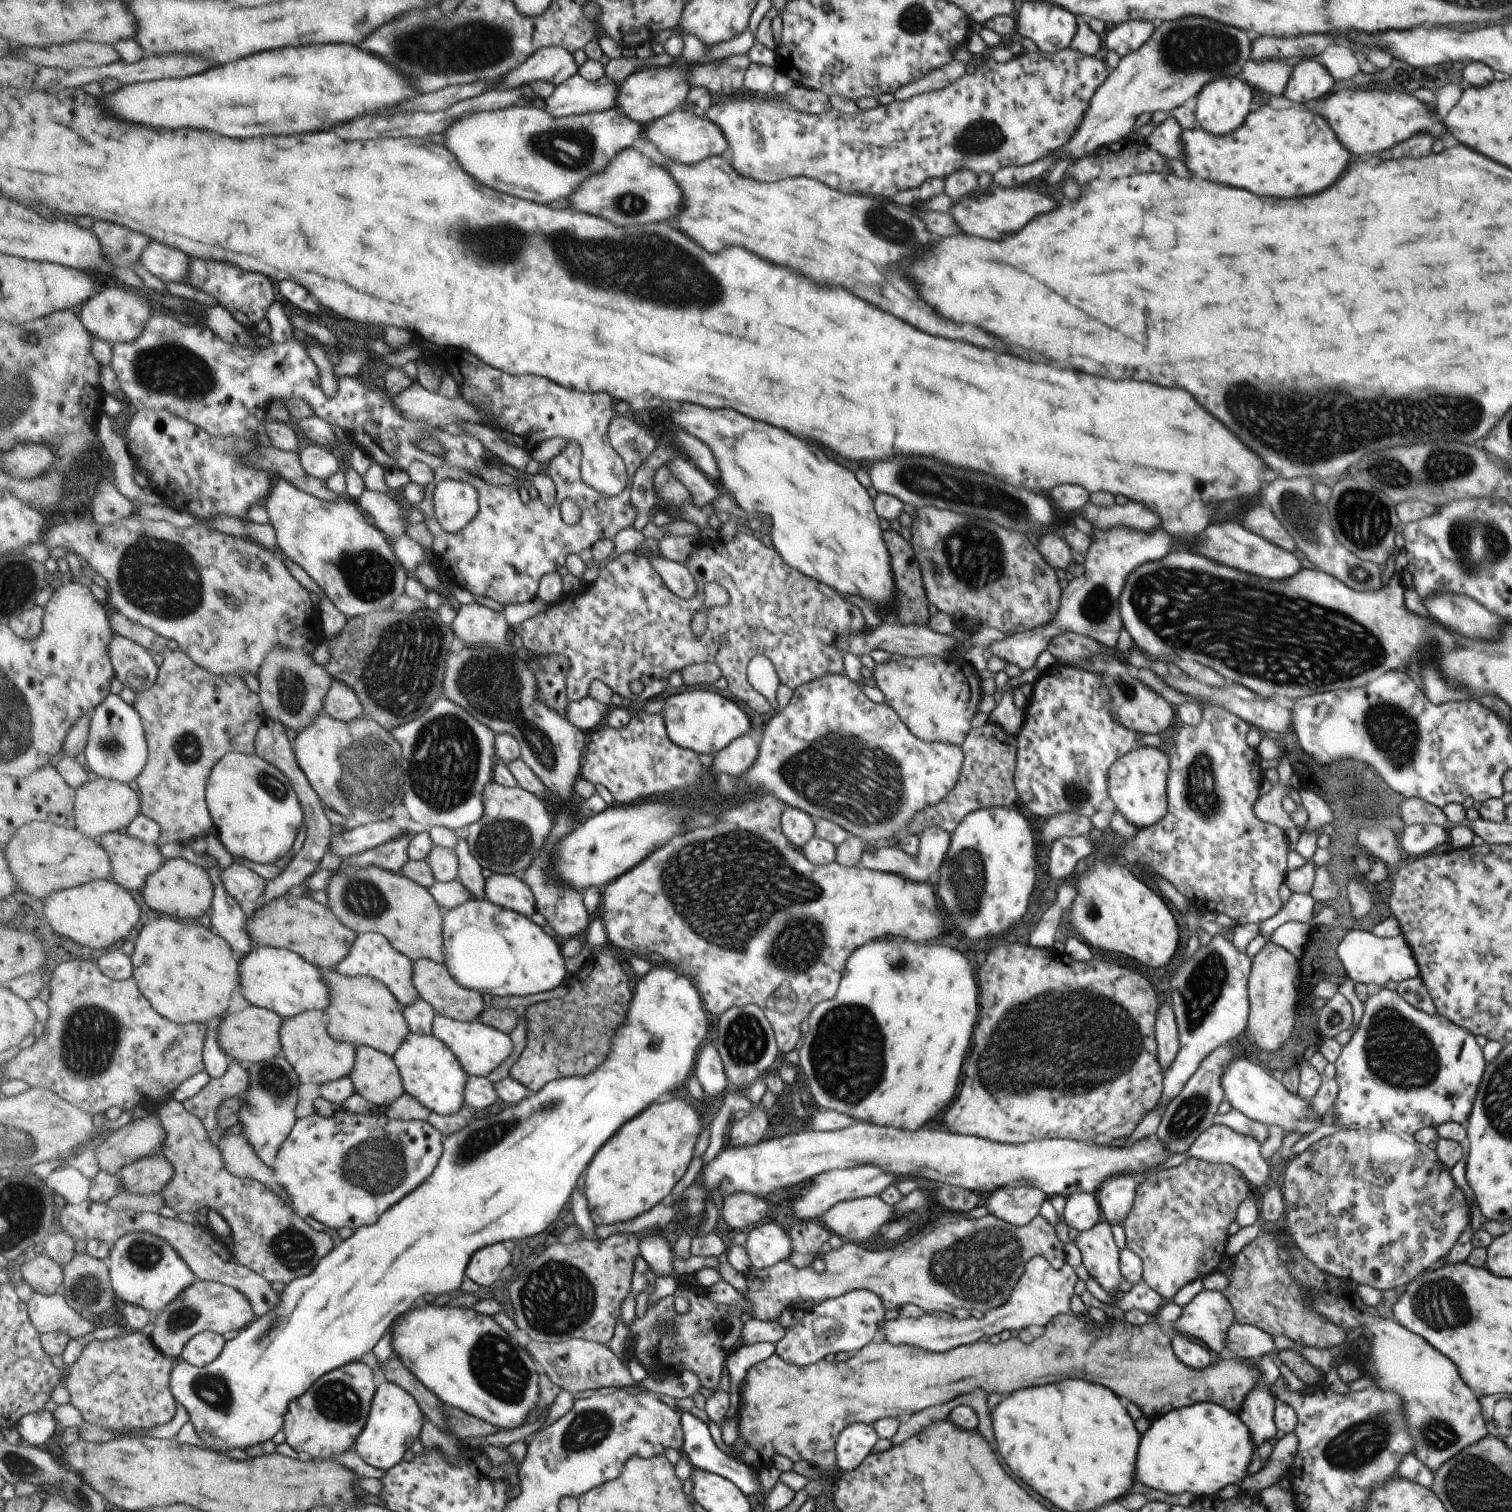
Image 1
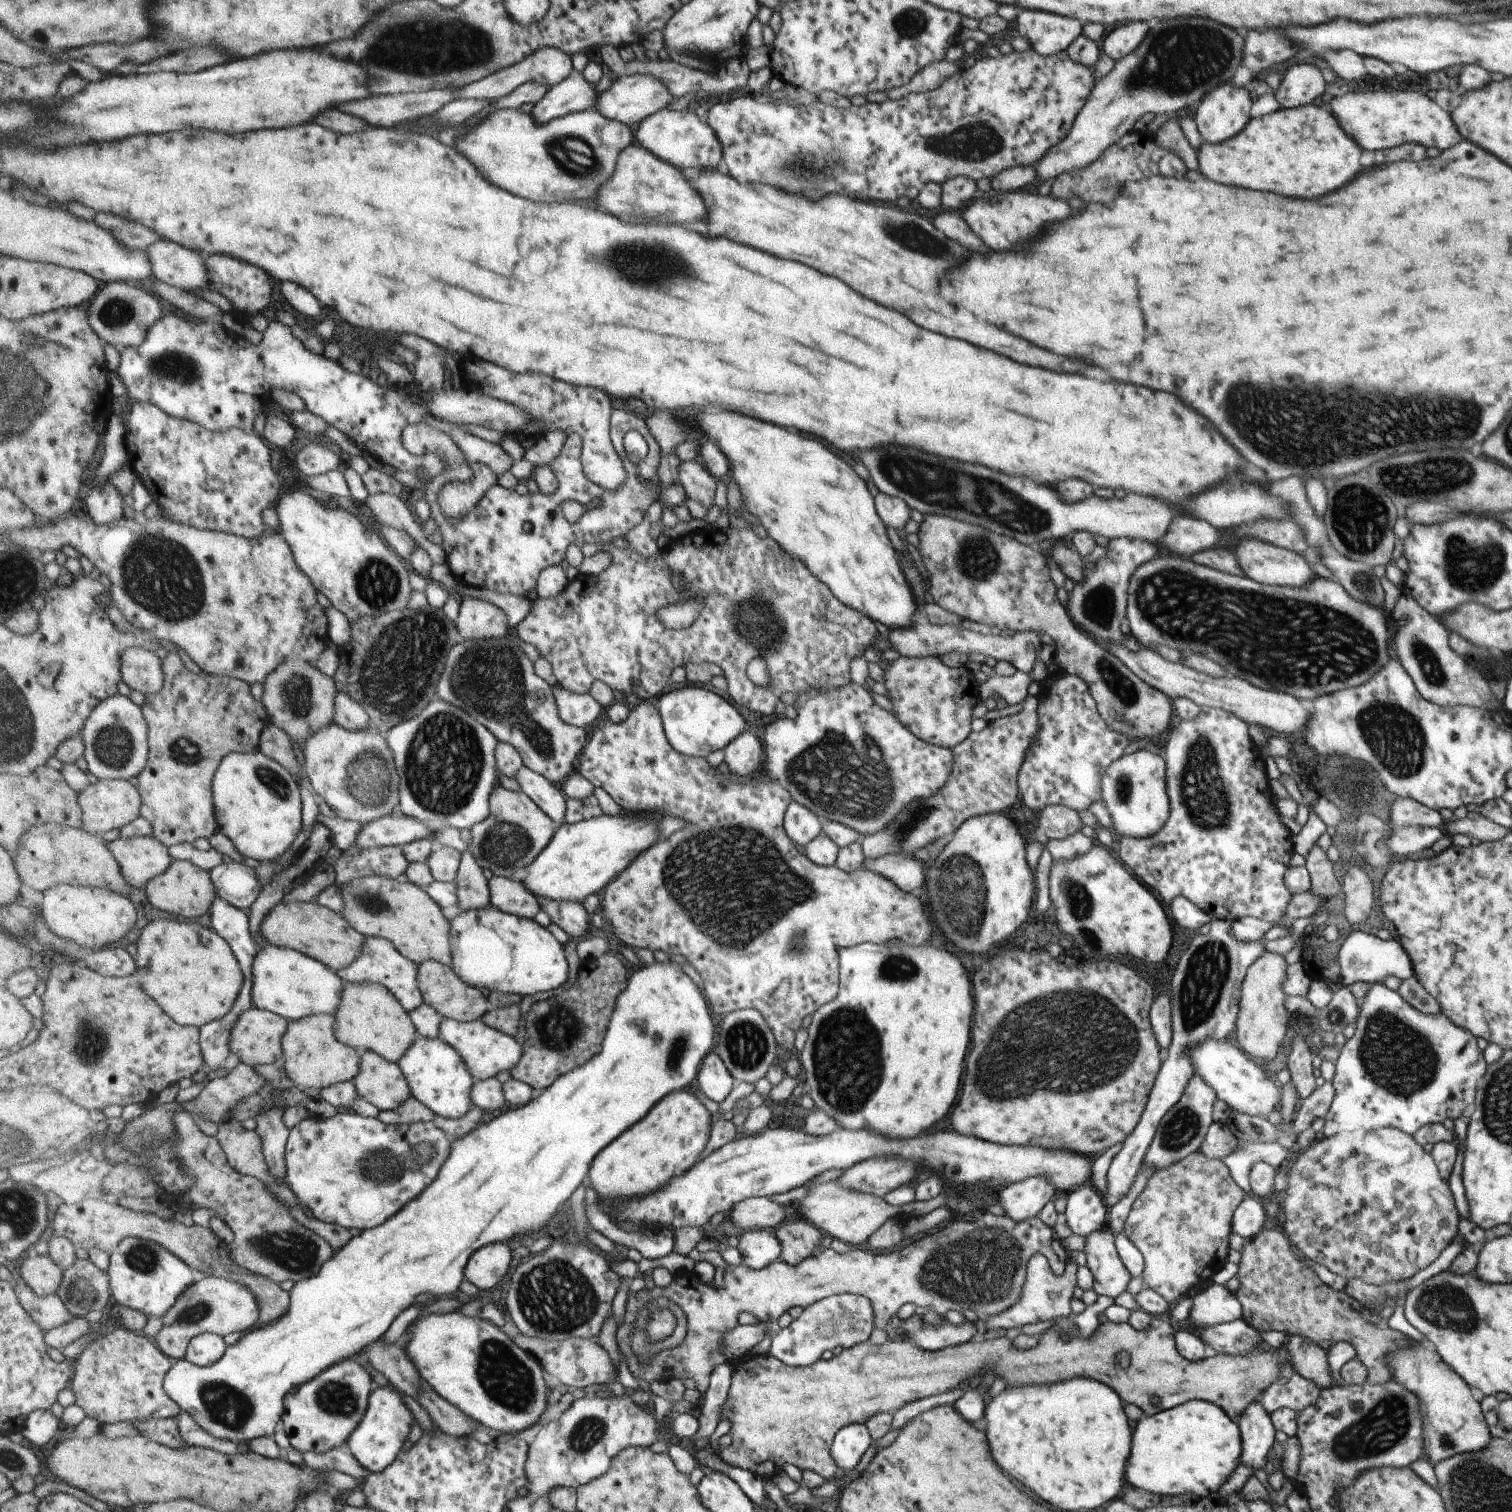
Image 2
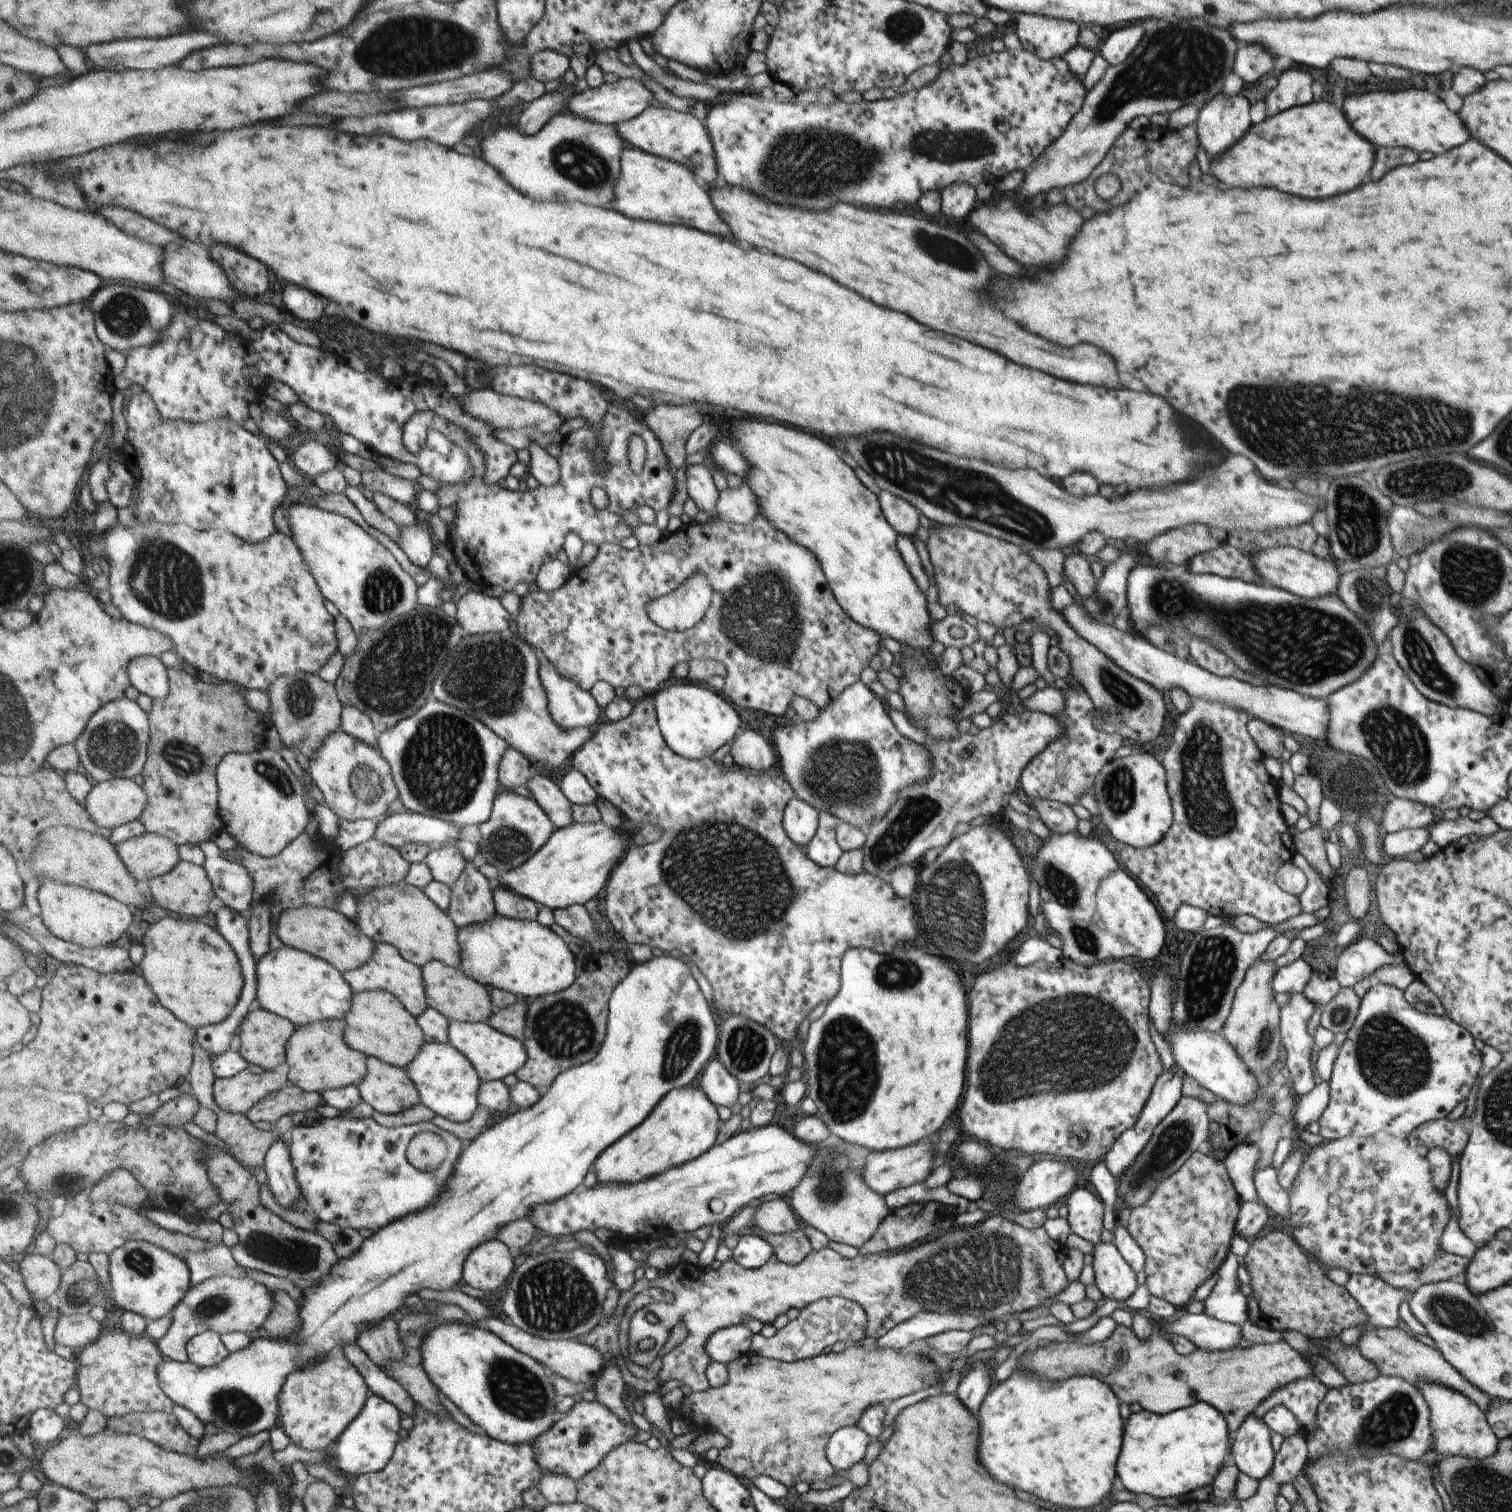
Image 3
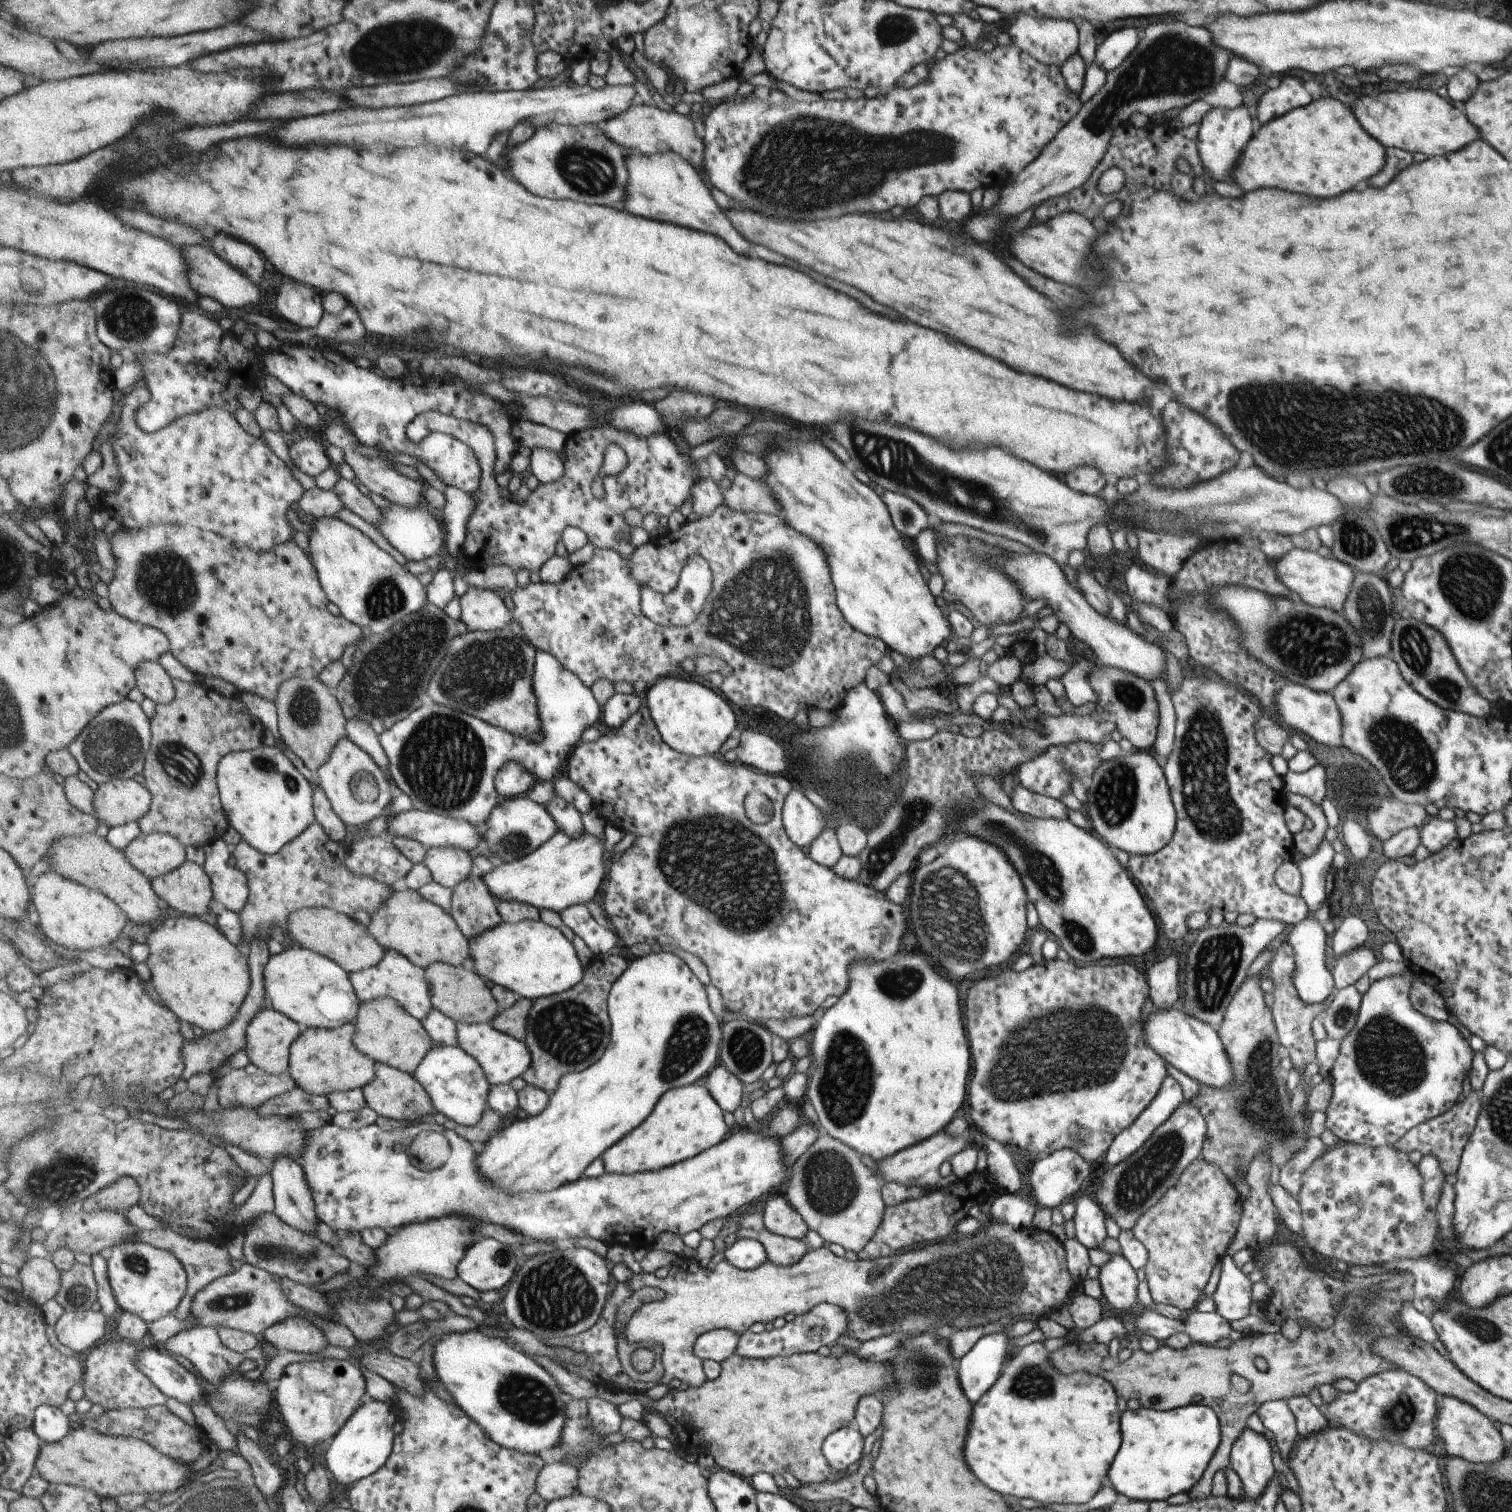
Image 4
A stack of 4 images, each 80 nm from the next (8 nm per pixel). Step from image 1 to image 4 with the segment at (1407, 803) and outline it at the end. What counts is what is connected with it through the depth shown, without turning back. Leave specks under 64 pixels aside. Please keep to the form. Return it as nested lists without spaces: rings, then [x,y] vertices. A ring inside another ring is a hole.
[[[1384,799],[1375,814],[1367,816],[1367,830],[1379,840],[1387,840],[1400,830],[1420,826],[1429,818],[1424,805],[1405,804],[1397,799]]]

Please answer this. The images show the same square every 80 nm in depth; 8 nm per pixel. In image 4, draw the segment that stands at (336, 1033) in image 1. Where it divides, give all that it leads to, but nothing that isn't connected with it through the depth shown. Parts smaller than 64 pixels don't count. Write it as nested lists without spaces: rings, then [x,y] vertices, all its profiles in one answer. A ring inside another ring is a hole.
[[[383,997],[374,1001],[361,1001],[354,1034],[355,1046],[374,1061],[390,1064],[414,1074],[425,1055],[435,1046],[431,1035],[418,1017],[414,1017],[397,999]]]

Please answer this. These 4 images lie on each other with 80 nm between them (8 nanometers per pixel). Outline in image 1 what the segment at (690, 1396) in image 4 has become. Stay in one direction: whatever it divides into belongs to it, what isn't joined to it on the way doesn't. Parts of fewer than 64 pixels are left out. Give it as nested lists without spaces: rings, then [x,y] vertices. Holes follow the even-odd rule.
[[[1069,1313],[1053,1315],[1045,1324],[1043,1334],[1028,1344],[1017,1337],[1005,1341],[972,1342],[946,1351],[923,1350],[909,1345],[893,1346],[882,1339],[869,1341],[844,1362],[819,1359],[817,1362],[795,1366],[775,1354],[751,1365],[739,1388],[739,1428],[733,1444],[739,1461],[755,1470],[772,1466],[771,1457],[781,1454],[791,1462],[805,1460],[809,1465],[825,1470],[825,1474],[837,1472],[835,1441],[847,1425],[865,1423],[872,1425],[879,1419],[891,1417],[905,1420],[911,1414],[949,1402],[955,1396],[969,1394],[975,1388],[985,1394],[997,1392],[1002,1397],[1019,1389],[1039,1384],[1056,1383],[1067,1378],[1081,1379],[1101,1384],[1114,1392],[1124,1403],[1133,1402],[1142,1414],[1154,1420],[1166,1412],[1207,1401],[1238,1412],[1245,1395],[1258,1384],[1255,1360],[1216,1356],[1207,1368],[1195,1370],[1181,1364],[1170,1343],[1171,1335],[1165,1325],[1147,1321],[1141,1326],[1129,1324],[1124,1319],[1109,1319],[1098,1323],[1087,1317]]]

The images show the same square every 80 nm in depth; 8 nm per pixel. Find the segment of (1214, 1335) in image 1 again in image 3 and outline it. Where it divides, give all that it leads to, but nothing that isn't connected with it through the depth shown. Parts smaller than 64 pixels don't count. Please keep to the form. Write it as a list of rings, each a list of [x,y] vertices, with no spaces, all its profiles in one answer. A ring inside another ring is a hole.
[[[1227,1254],[1216,1270],[1218,1280],[1209,1295],[1203,1299],[1205,1316],[1221,1322],[1242,1325],[1247,1319],[1246,1297],[1237,1289],[1235,1275],[1238,1273],[1237,1258]]]

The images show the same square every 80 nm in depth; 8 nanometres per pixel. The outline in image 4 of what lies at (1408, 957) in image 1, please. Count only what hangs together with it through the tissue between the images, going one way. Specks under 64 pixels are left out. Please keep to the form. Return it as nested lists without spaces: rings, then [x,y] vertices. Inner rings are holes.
[[[1361,945],[1345,954],[1339,955],[1335,965],[1330,970],[1334,980],[1334,988],[1344,989],[1353,985],[1363,974],[1377,963],[1375,954],[1369,947]]]

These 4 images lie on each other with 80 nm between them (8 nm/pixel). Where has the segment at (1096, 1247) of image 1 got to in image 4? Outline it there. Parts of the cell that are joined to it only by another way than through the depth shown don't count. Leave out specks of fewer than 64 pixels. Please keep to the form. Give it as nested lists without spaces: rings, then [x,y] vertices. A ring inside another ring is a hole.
[[[1120,1254],[1109,1255],[1109,1260],[1098,1268],[1097,1278],[1103,1298],[1111,1308],[1127,1310],[1137,1301],[1135,1271]]]

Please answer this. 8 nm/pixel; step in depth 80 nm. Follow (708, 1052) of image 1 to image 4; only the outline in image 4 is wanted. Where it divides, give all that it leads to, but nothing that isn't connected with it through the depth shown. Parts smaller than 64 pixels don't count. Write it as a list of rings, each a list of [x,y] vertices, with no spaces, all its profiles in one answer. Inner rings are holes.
[[[719,1064],[717,1068],[709,1071],[703,1083],[711,1089],[721,1108],[731,1113],[739,1106],[741,1094],[746,1087],[723,1064]]]

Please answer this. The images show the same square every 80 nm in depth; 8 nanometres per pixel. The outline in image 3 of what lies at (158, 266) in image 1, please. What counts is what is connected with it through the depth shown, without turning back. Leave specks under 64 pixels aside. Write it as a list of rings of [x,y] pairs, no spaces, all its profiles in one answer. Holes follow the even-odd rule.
[[[174,240],[163,248],[165,248],[166,259],[163,261],[162,267],[167,283],[198,299],[224,301],[235,298],[237,292],[231,288],[233,286],[231,278],[226,275],[224,268],[209,256],[209,252],[201,244],[193,244],[187,240],[183,240],[183,242]]]

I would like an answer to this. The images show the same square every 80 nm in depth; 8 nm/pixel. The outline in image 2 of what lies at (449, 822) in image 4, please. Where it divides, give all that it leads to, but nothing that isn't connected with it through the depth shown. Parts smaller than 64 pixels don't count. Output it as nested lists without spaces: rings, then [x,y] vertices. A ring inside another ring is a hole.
[[[407,815],[400,818],[384,816],[374,823],[364,825],[353,847],[367,850],[391,845],[405,846],[414,840],[433,838],[435,831],[416,818]]]

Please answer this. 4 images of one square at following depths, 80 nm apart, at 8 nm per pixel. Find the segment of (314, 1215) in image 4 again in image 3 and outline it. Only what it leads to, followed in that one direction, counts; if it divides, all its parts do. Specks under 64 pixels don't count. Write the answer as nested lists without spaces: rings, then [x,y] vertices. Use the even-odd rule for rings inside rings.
[[[277,1139],[266,1154],[264,1172],[270,1189],[282,1207],[287,1209],[297,1198],[303,1198],[297,1169],[291,1160],[290,1146],[282,1139]]]

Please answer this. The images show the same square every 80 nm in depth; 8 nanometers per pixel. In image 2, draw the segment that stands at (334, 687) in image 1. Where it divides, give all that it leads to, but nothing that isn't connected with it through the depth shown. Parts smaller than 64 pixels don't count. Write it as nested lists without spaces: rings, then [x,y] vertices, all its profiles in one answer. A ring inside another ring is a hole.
[[[337,691],[335,697],[334,722],[350,731],[366,729],[372,722],[363,705],[345,691]]]

